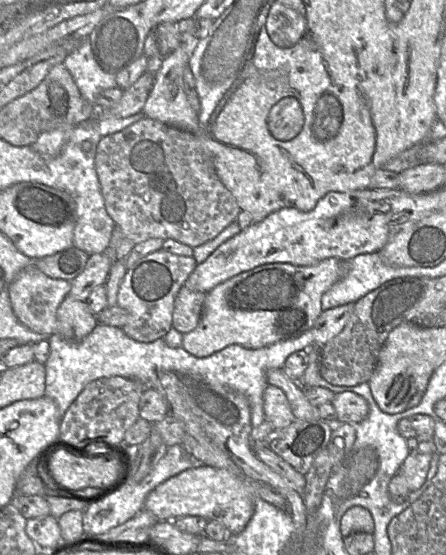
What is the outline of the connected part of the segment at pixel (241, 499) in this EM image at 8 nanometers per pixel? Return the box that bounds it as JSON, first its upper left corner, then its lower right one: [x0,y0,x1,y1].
[144,466,254,534]

